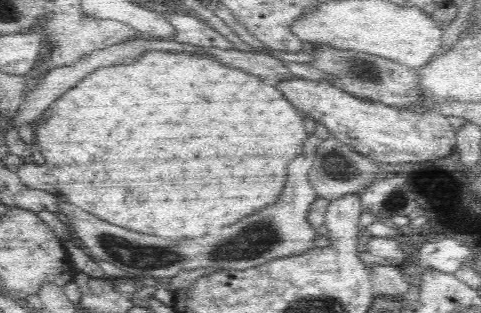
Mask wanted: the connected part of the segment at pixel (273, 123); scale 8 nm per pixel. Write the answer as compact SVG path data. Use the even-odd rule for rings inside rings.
M155 50L140 55L138 61L134 61L134 63L100 67L96 71L92 71L90 75L86 75L82 81L78 81L72 89L68 89L66 93L62 94L62 97L56 99L46 109L40 119L33 124L34 145L37 151L42 153L44 163L50 165L54 177L58 179L58 185L88 185L86 187L88 193L84 193L84 191L64 193L66 197L70 197L70 201L74 201L74 205L82 205L84 211L88 211L108 223L126 227L130 231L158 235L158 237L166 237L166 239L182 239L182 237L202 237L212 227L234 225L242 217L248 217L248 215L256 213L258 209L264 209L266 205L274 205L278 201L278 197L282 195L282 189L284 189L288 163L302 153L304 141L309 137L304 129L304 115L284 97L281 91L277 90L276 86L270 87L240 69L224 67L208 57L209 55L205 54ZM186 161L200 161L200 165L218 165L218 167L164 167L164 165L186 165Z

